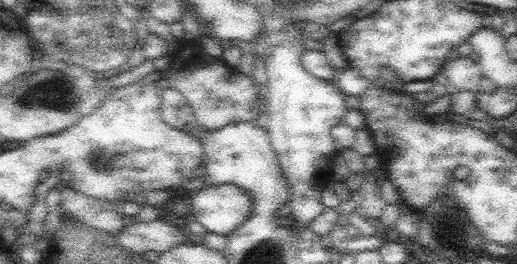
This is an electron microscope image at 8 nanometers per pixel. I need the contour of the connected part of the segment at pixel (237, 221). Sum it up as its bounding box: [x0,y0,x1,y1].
[189,184,253,236]

